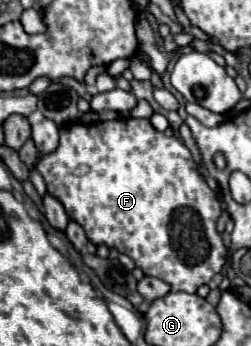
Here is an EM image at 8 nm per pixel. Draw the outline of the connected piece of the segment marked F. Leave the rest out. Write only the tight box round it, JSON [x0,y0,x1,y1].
[36,120,226,294]

